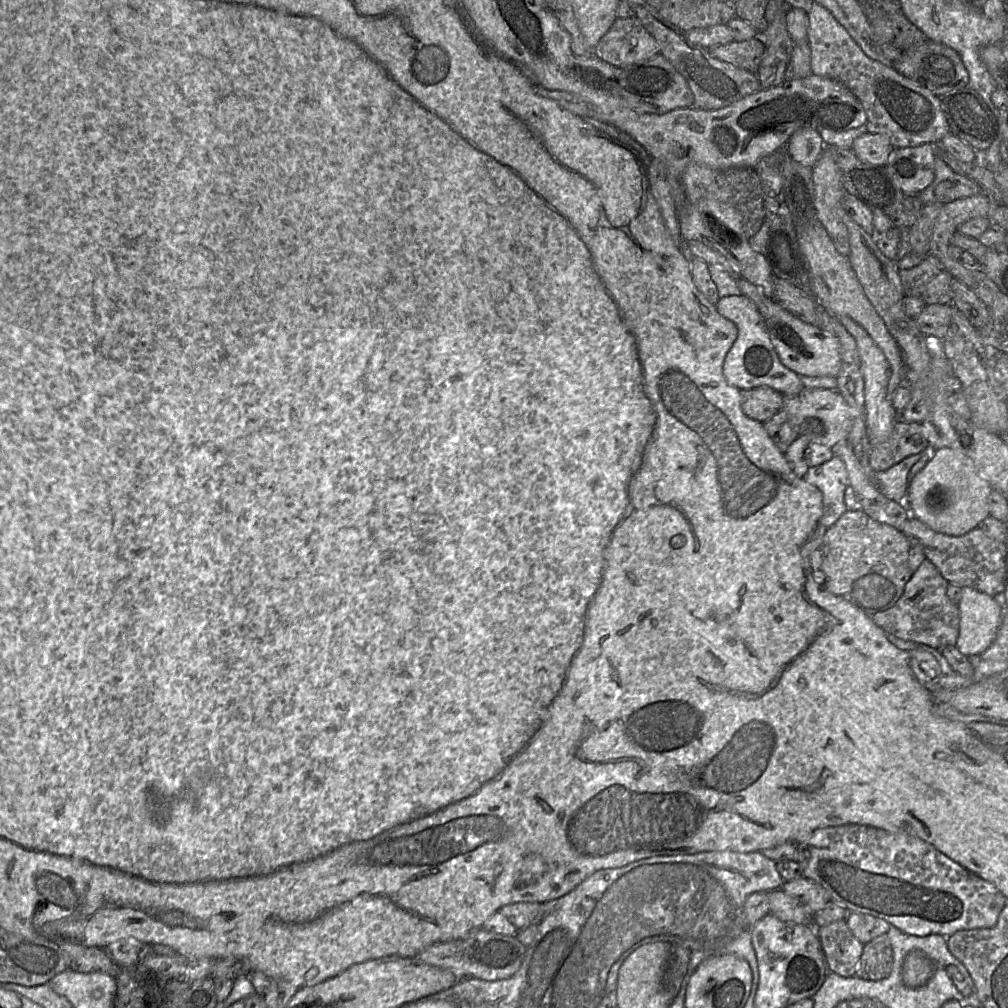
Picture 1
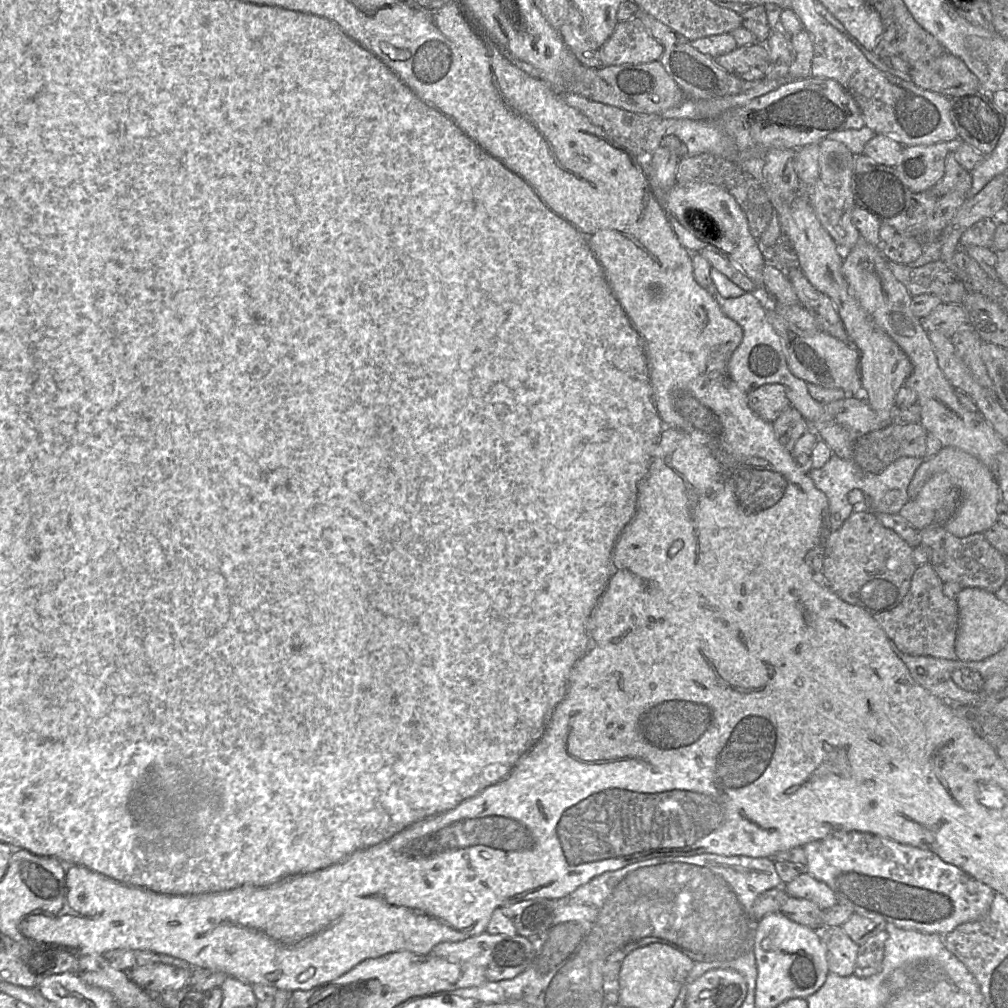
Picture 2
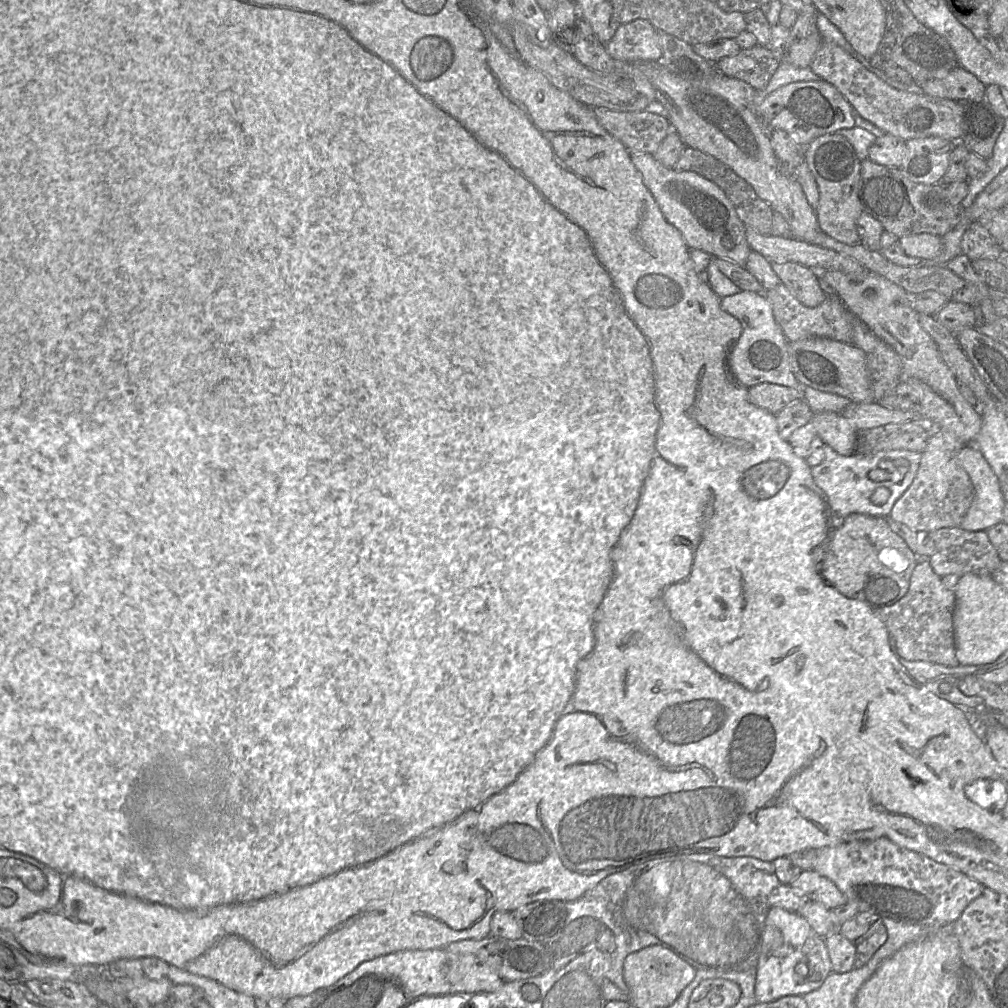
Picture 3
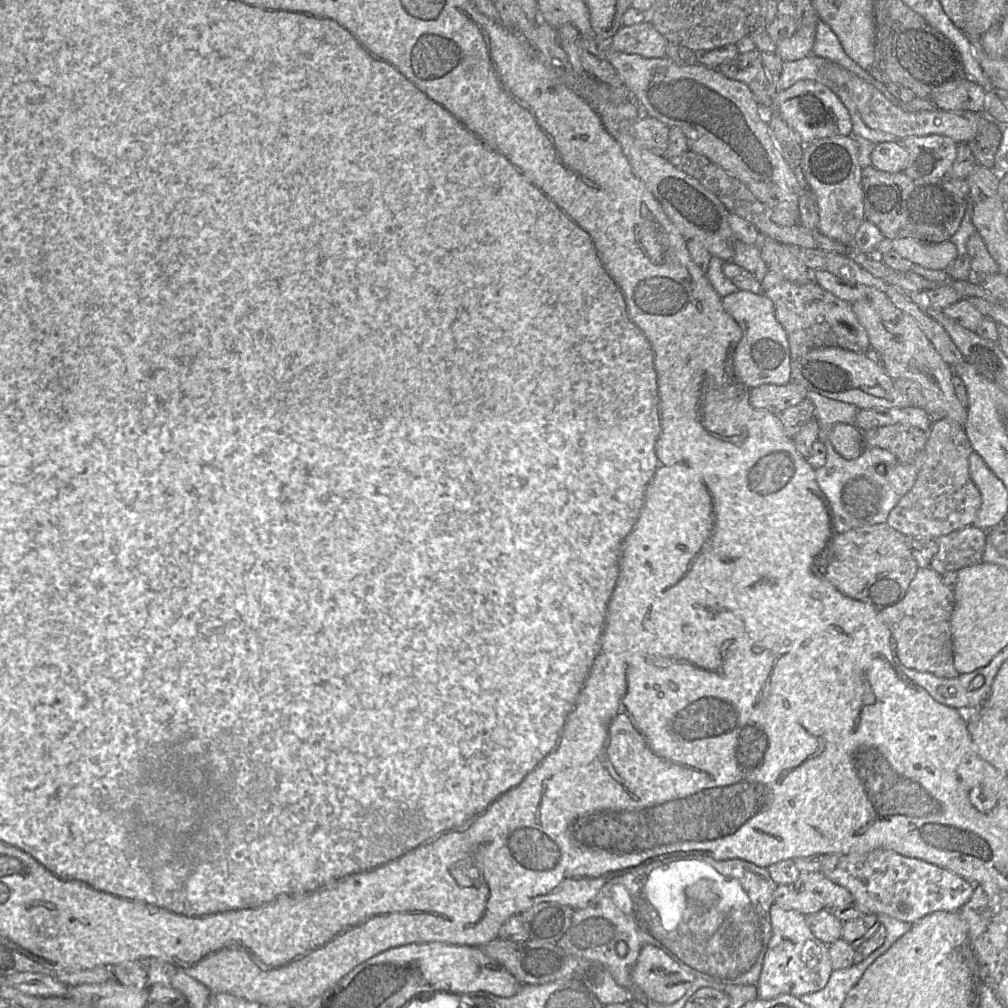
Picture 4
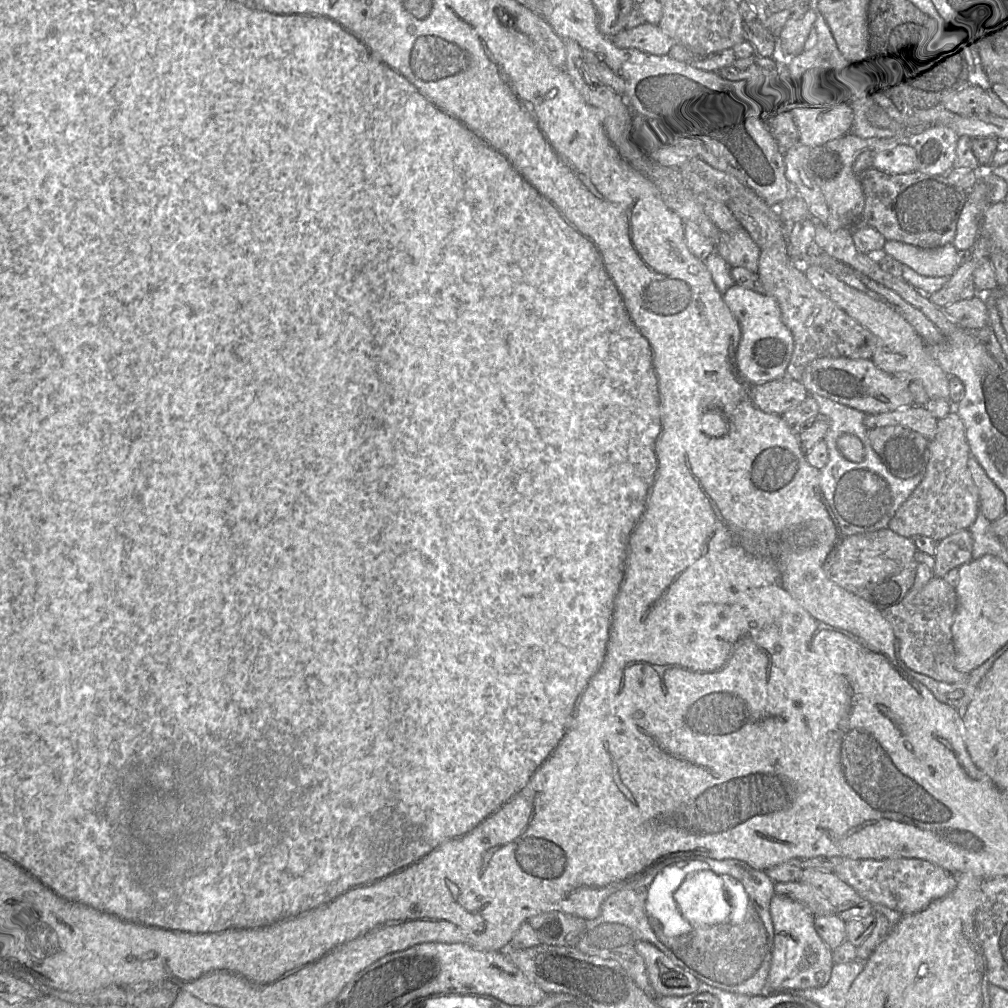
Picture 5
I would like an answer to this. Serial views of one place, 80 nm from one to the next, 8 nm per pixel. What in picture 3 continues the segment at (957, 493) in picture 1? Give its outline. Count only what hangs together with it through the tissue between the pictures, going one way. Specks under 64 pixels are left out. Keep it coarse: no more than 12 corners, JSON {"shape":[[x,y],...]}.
{"shape":[[974,445],[958,461],[975,491],[959,527],[987,531],[1003,521],[999,479]]}

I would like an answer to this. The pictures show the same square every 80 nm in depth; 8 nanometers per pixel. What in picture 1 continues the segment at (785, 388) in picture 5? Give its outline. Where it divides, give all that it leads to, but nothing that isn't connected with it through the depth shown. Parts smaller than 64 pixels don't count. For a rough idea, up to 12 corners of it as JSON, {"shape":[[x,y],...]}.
{"shape":[[770,387],[741,392],[743,413],[762,424],[782,409]]}

